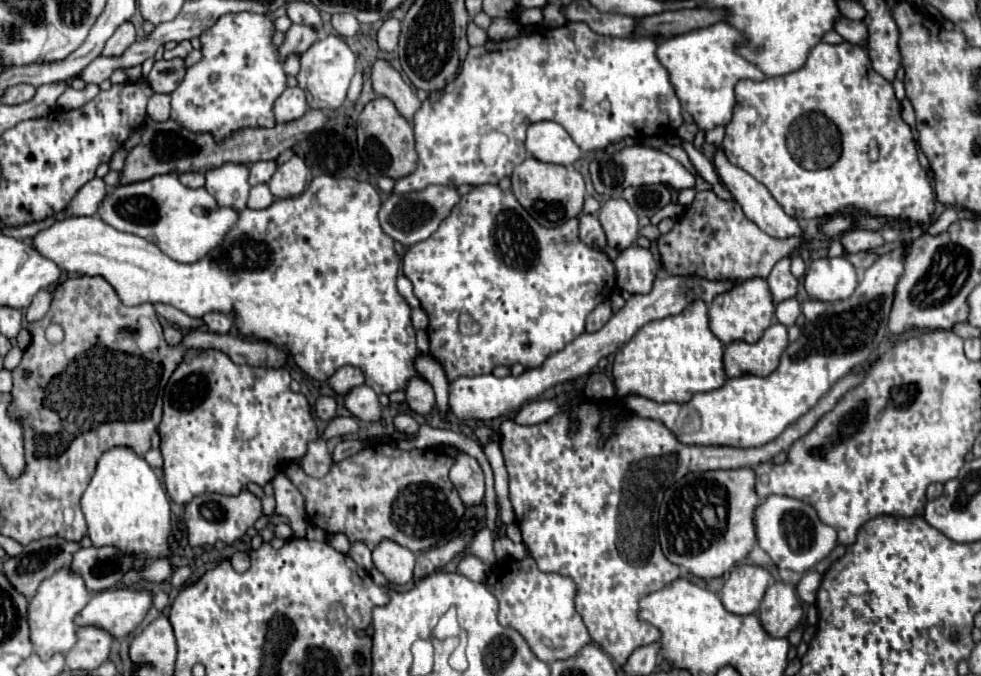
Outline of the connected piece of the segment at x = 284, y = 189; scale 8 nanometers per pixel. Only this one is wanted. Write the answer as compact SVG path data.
M294 155L290 161L278 167L268 187L274 197L294 197L306 189L308 177L310 177L310 169L298 155Z

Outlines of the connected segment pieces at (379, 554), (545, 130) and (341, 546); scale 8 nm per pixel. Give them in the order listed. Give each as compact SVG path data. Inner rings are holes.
M380 541L372 551L372 561L392 585L408 585L412 581L416 557L412 551L398 545L396 541Z
M540 121L528 127L526 149L544 163L572 165L580 159L580 147L556 121Z
M344 533L332 535L330 545L332 545L336 551L340 551L340 553L348 553L348 549L350 549L350 541L348 541L348 537L346 537Z

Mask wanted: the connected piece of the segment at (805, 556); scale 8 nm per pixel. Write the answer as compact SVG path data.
M770 495L764 503L758 505L754 523L758 545L772 557L772 561L780 569L804 573L820 563L824 557L828 557L830 551L836 547L836 531L818 519L814 507L794 497Z

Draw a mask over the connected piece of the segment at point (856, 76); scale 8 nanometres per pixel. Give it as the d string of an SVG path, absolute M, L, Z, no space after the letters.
M842 41L838 45L818 43L808 53L808 59L806 59L804 67L800 67L798 71L782 75L782 77L770 77L770 79L764 79L764 81L742 79L742 81L738 81L734 93L736 93L734 117L726 125L726 137L724 137L722 149L724 149L726 157L736 167L748 171L754 179L758 179L772 193L772 197L778 201L778 205L790 217L796 217L796 219L814 219L814 217L826 217L826 215L846 215L848 211L860 211L860 213L878 215L878 217L904 219L904 221L910 221L910 223L916 223L916 225L928 225L928 223L934 221L934 211L936 211L936 205L934 205L936 203L934 187L928 181L926 171L918 163L918 155L916 155L916 147L914 147L914 139L912 139L910 127L900 117L900 103L894 97L892 85L884 77L876 75L876 71L872 71L868 51L862 45L854 45L854 43L848 43L848 41Z

